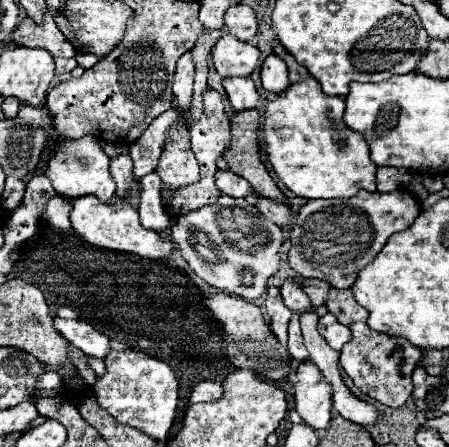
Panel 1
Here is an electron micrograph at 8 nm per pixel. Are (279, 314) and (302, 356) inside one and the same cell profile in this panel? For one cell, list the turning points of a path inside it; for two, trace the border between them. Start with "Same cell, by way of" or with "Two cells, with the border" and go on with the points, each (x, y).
Two cells, with the border (287, 347), (287, 341), (289, 336), (288, 328), (293, 314)

